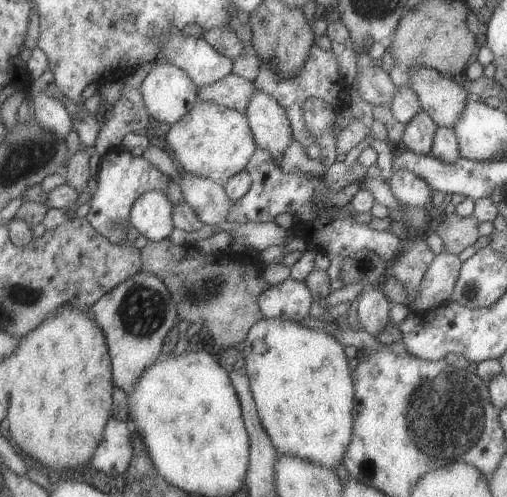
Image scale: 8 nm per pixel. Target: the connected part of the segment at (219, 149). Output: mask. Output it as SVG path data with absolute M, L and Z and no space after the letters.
M199 100L163 135L167 150L185 172L219 183L243 171L256 147L245 114L213 101Z

